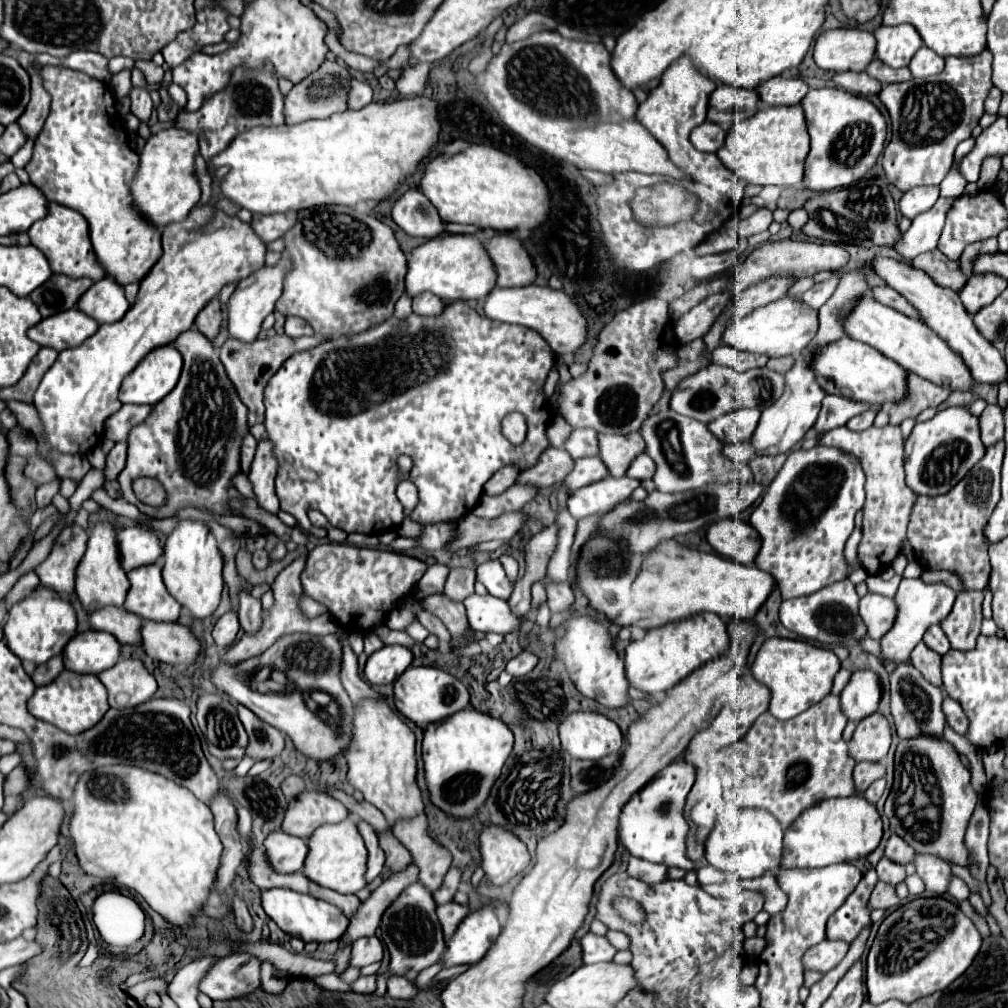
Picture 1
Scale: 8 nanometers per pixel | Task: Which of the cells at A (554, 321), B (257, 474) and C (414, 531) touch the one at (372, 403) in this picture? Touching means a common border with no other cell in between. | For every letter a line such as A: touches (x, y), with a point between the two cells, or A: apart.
A: touches (525, 327)
B: touches (276, 471)
C: touches (416, 521)

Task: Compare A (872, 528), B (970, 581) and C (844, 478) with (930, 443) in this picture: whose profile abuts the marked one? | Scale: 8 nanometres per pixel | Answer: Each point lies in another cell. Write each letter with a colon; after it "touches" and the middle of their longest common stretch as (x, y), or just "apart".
A: touches (904, 471)
B: touches (956, 483)
C: apart

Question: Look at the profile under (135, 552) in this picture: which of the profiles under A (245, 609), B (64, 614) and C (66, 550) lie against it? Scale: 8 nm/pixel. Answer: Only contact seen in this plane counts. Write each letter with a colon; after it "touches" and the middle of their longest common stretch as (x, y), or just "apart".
A: apart
B: apart
C: apart

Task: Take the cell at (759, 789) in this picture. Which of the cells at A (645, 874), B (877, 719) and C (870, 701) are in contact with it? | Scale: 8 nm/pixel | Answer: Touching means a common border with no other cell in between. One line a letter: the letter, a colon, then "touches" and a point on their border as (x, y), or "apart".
A: apart
B: touches (849, 754)
C: touches (841, 709)

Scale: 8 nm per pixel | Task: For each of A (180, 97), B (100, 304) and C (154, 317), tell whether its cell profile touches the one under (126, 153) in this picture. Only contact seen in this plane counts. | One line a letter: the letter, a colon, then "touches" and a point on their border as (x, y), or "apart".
A: apart
B: touches (115, 281)
C: touches (159, 256)

